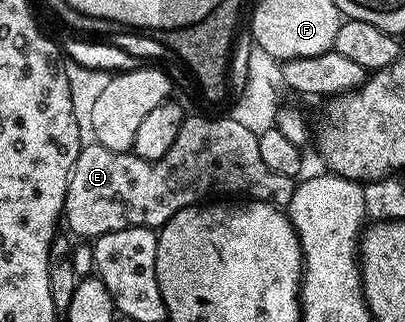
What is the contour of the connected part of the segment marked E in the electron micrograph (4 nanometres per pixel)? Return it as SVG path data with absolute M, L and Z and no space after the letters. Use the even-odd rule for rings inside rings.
M186 116L178 127L173 146L159 160L145 161L134 152L113 152L94 141L88 142L87 146L84 144L71 169L63 204L63 219L71 229L70 234L89 241L109 231L125 230L130 226L159 229L177 211L198 204L213 193L241 193L250 200L269 202L285 209L292 202L296 180L270 170L262 160L258 134L232 117L225 117Z

